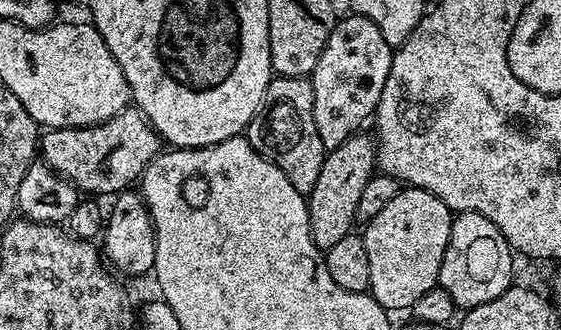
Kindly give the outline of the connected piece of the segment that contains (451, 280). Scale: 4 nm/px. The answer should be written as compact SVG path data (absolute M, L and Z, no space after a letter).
M478 212L457 213L452 219L450 240L442 256L439 285L454 300L457 308L481 306L506 292L513 285L514 251L506 236Z

